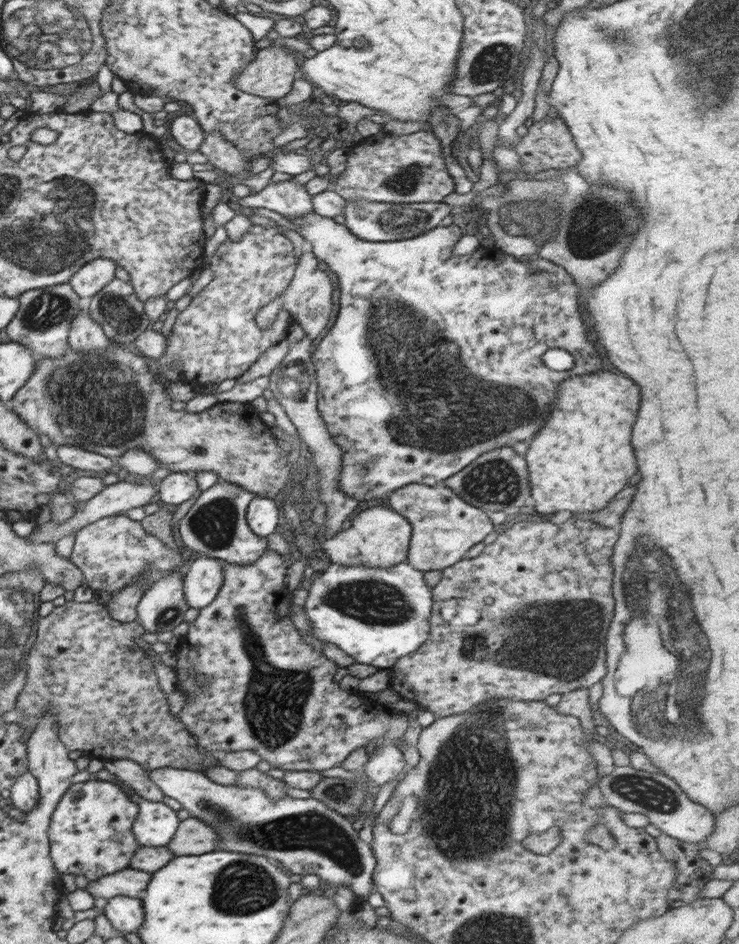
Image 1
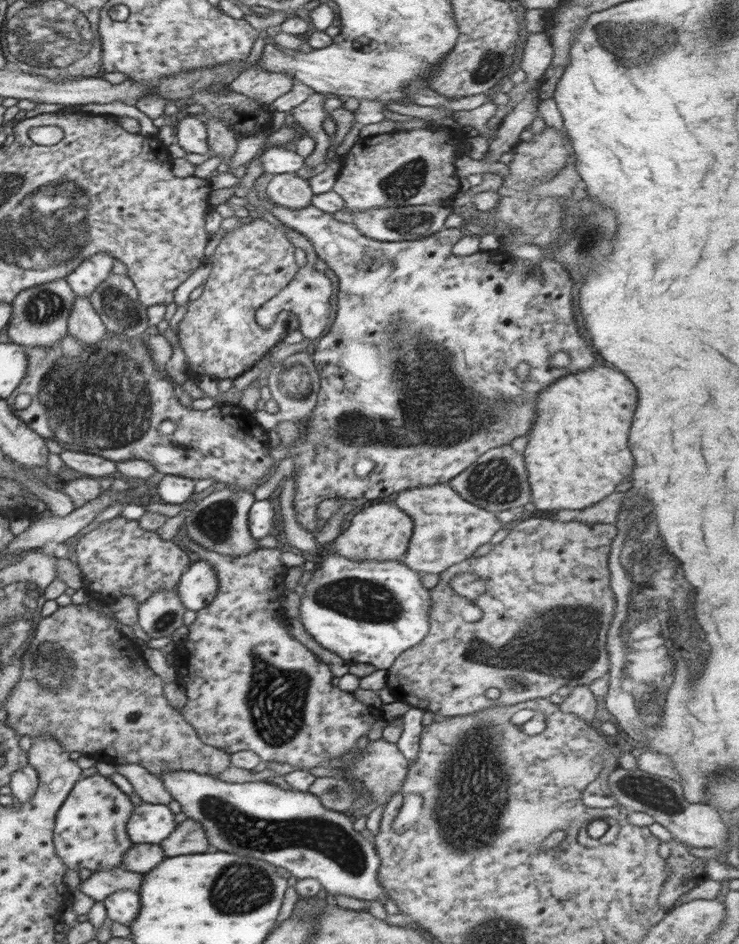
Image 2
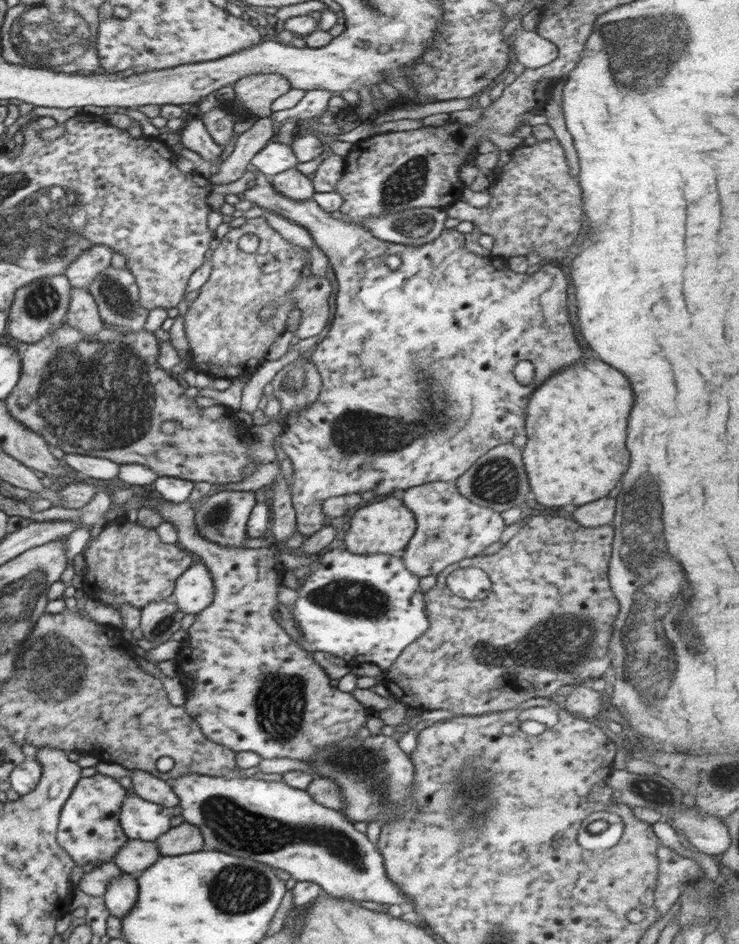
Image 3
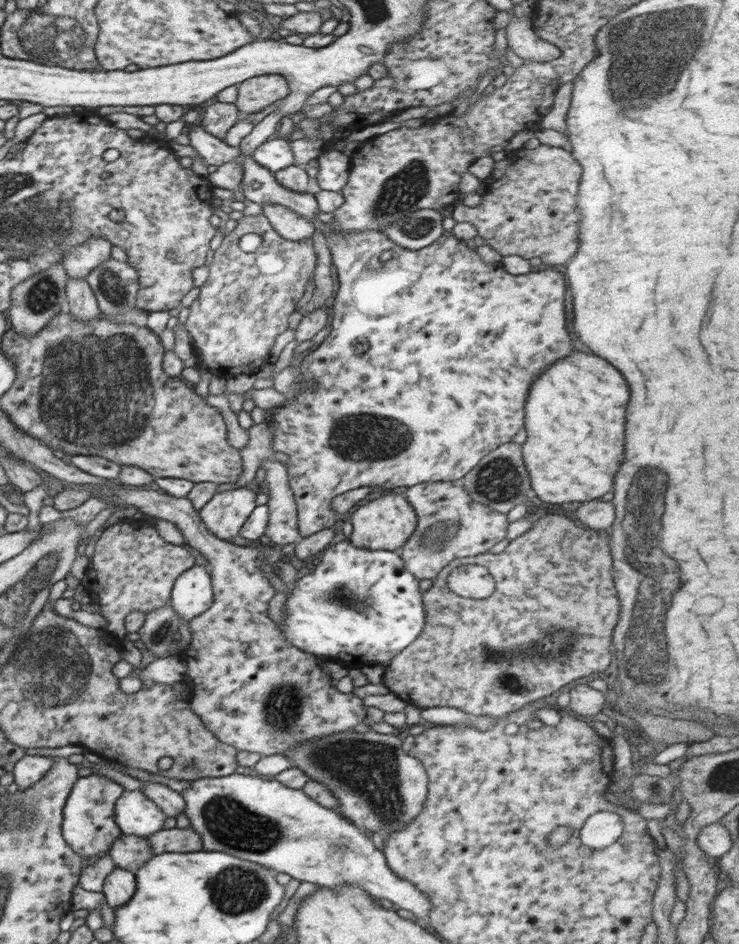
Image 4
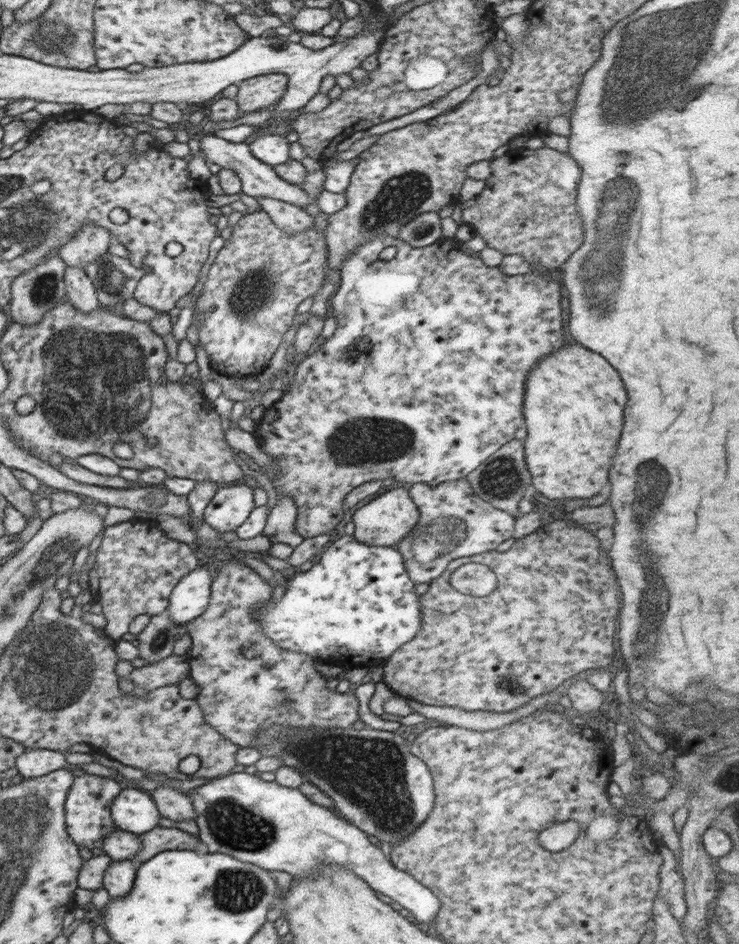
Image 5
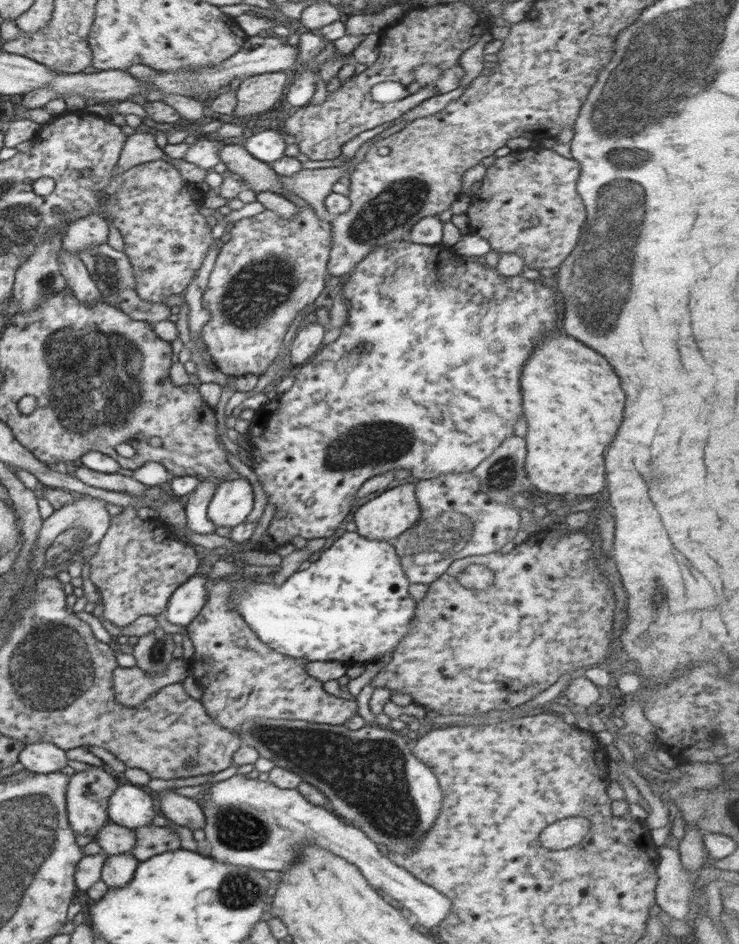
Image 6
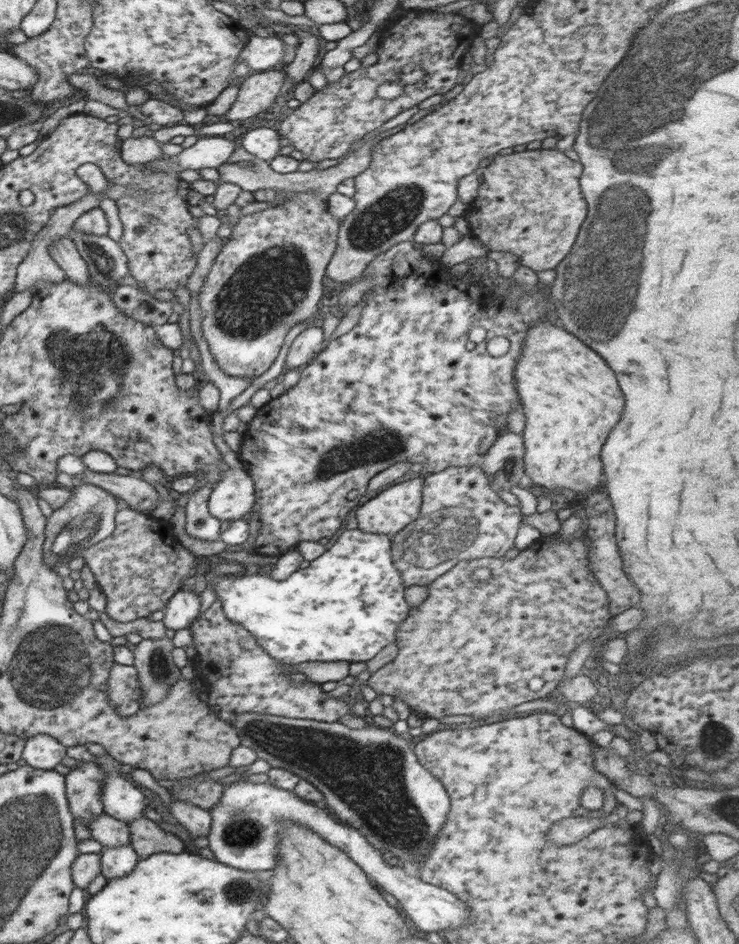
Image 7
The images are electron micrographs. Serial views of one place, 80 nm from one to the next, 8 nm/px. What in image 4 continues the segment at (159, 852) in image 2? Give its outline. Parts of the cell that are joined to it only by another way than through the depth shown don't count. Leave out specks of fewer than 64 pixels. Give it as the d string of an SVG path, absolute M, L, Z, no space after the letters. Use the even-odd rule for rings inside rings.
M121 833L109 848L109 855L116 867L136 871L155 855L148 838Z

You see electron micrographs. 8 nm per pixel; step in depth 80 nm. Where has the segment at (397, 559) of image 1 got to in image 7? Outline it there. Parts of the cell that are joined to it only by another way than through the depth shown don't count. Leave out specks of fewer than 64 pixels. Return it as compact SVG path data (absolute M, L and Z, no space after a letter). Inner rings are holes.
M422 474L414 479L393 485L359 506L356 510L358 529L393 536L408 527L410 523L414 523L420 515L423 480Z

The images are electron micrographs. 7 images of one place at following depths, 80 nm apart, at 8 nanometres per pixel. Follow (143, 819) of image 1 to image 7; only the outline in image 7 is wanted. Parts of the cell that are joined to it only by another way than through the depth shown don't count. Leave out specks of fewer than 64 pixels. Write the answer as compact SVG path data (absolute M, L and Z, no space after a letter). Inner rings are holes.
M94 756L94 760L105 775L100 797L103 812L127 824L144 817L148 800L135 782L124 779L118 762L112 756Z

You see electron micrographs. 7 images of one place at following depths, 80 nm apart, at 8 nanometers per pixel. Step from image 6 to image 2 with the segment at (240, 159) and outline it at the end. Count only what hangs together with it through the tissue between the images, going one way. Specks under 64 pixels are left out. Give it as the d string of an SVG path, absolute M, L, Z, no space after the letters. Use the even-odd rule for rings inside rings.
M180 115L177 125L174 127L176 142L189 152L194 154L209 155L207 143L207 128L201 121L201 117ZM264 188L260 189L259 194L260 202L265 210L272 210L272 214L282 224L303 234L312 243L315 254L338 277L338 288L340 289L334 324L328 330L328 334L318 342L312 356L313 363L321 377L317 405L312 409L309 420L306 420L309 424L304 424L307 427L306 433L289 448L289 454L294 459L294 470L296 469L296 496L293 498L293 507L296 511L296 518L304 530L316 534L317 508L323 500L336 498L358 501L374 500L374 498L386 498L394 492L404 492L410 487L448 483L451 478L458 476L468 466L474 464L476 459L487 450L510 445L514 438L527 435L532 422L534 422L534 416L536 416L537 396L547 386L554 383L554 380L558 380L570 372L582 372L582 370L592 368L596 364L596 358L592 358L594 348L582 339L580 332L578 332L578 324L574 321L574 312L572 311L574 284L561 263L551 258L545 258L540 263L534 263L533 268L529 270L526 266L522 266L522 268L516 266L514 258L509 253L499 250L494 252L479 251L471 256L454 256L452 248L463 237L458 227L442 228L424 240L376 241L364 236L348 219L338 221L334 219L332 214L326 214L312 204L307 208L296 210L267 200ZM558 351L567 352L571 356L568 366L558 368L550 364L549 356ZM522 362L526 362L530 366L530 380L526 380L526 382L522 382L516 376L516 368ZM362 457L368 460L368 464L372 462L370 464L372 468L368 474L358 476L354 466Z

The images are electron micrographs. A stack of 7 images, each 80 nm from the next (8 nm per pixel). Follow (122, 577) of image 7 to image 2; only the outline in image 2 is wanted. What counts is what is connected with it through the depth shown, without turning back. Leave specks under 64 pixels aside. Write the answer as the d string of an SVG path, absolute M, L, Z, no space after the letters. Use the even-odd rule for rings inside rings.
M118 515L104 521L96 530L88 532L76 546L77 565L83 572L84 589L94 600L102 600L109 604L121 596L133 596L139 604L144 602L158 589L174 589L190 566L188 554L172 541L164 541L156 529L144 529L140 521L130 520Z

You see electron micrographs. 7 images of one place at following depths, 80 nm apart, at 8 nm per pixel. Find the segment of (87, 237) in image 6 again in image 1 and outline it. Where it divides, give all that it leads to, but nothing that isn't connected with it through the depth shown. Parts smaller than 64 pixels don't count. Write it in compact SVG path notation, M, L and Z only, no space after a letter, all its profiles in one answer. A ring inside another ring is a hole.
M98 258L88 262L70 278L69 284L80 298L94 297L115 277L116 262Z

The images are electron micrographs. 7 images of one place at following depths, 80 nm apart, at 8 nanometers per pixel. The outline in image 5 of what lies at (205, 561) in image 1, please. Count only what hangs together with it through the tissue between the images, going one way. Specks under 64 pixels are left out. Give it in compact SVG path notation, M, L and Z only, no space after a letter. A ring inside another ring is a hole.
M204 566L185 574L172 589L167 611L176 624L184 626L208 608L213 568Z

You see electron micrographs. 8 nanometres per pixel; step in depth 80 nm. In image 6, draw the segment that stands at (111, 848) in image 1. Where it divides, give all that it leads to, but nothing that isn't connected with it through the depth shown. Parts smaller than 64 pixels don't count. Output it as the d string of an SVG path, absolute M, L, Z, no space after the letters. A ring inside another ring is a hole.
M90 766L88 770L76 772L69 777L66 809L71 829L75 834L91 836L92 840L96 840L99 830L110 821L108 817L108 800L116 789L118 789L117 780L107 774L102 767Z

